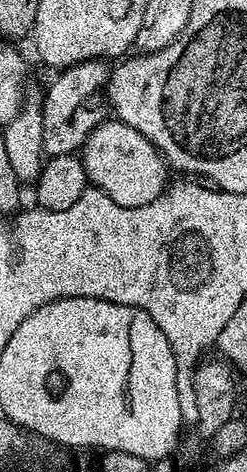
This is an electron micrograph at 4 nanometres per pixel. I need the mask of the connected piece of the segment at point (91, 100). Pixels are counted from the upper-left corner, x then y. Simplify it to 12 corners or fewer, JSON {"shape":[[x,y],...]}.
{"shape":[[103,58],[65,67],[42,95],[45,156],[70,155],[106,118]]}

